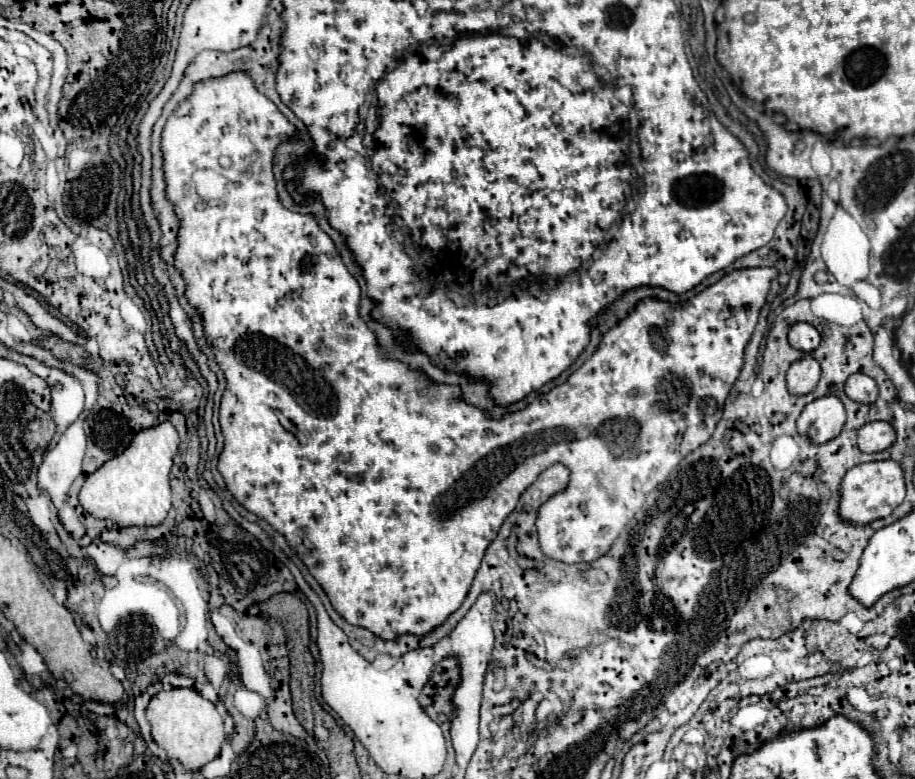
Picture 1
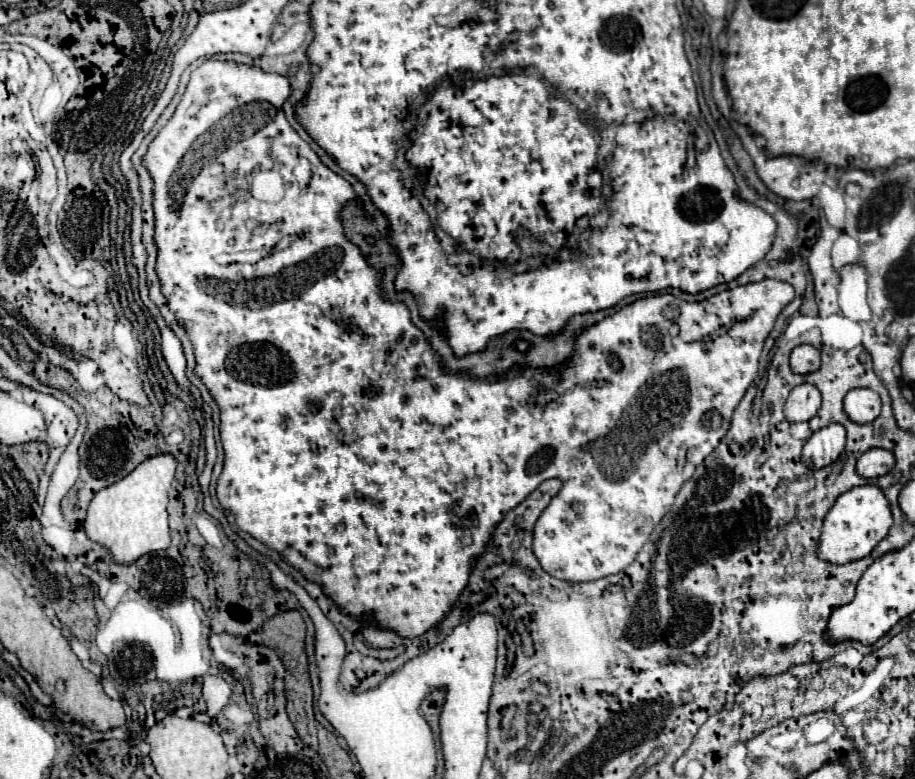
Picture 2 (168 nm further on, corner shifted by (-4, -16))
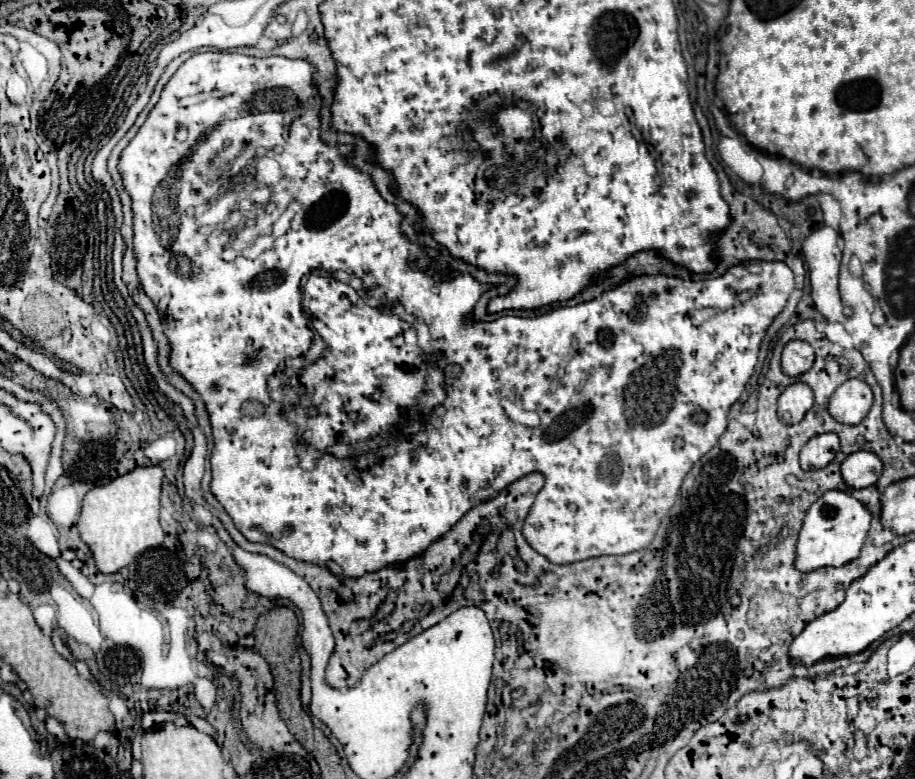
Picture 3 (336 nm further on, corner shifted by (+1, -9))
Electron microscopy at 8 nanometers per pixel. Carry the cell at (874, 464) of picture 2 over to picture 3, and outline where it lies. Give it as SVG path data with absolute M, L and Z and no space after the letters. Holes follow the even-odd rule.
M858 451L844 459L842 463L842 479L848 487L864 489L874 485L880 479L882 461L872 451Z

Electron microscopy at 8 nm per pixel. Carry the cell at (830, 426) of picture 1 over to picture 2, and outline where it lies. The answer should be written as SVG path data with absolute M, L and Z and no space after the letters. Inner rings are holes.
M829 424L817 430L803 446L801 462L807 468L819 470L835 462L845 448L845 428L841 424Z

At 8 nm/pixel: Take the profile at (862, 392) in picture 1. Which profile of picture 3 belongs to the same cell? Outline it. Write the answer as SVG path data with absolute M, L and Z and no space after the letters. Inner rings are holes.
M848 379L830 397L828 413L844 425L858 425L870 407L872 389L862 379Z

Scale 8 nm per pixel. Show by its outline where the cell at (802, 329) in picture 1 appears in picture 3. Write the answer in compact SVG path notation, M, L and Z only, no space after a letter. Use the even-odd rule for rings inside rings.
M790 341L782 351L782 371L790 377L806 373L814 365L814 349L806 341Z

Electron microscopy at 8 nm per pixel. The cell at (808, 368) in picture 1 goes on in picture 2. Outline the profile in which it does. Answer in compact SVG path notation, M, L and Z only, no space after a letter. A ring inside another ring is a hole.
M803 382L795 386L785 402L785 418L789 422L807 422L817 414L821 406L821 392L817 386Z

